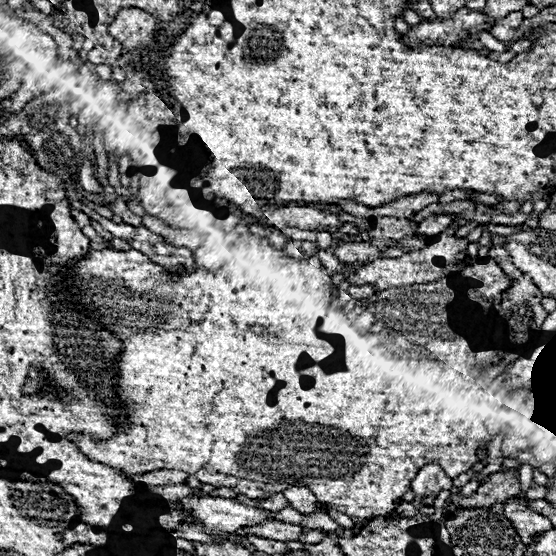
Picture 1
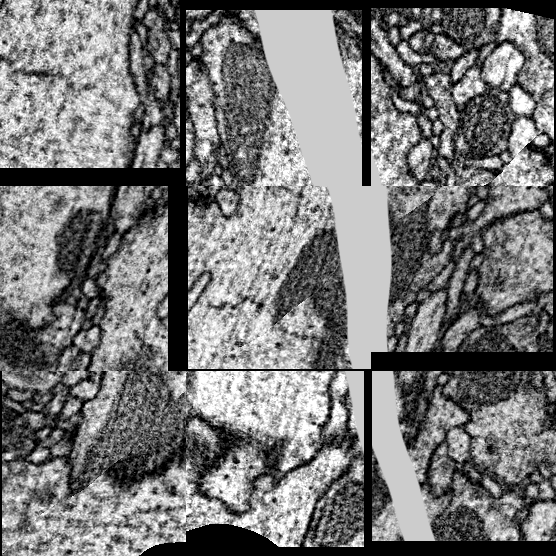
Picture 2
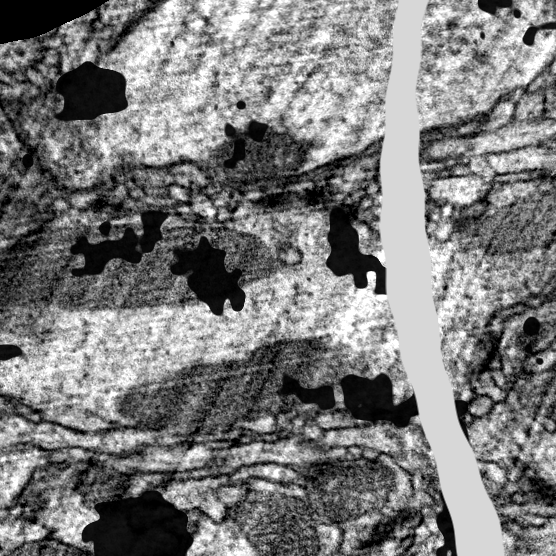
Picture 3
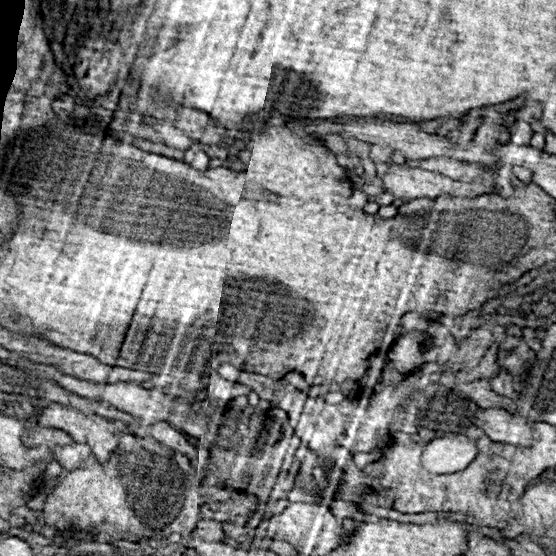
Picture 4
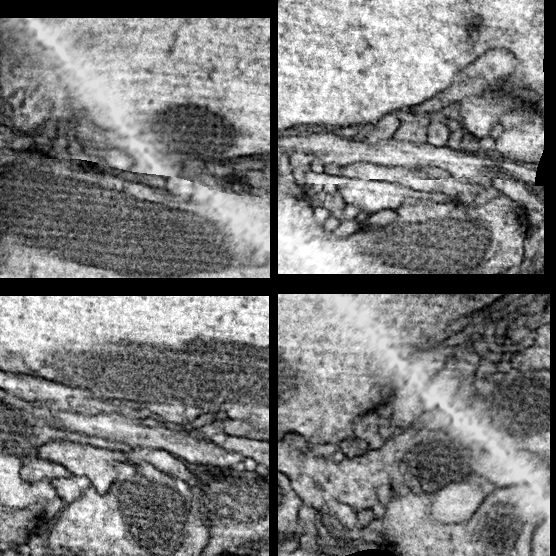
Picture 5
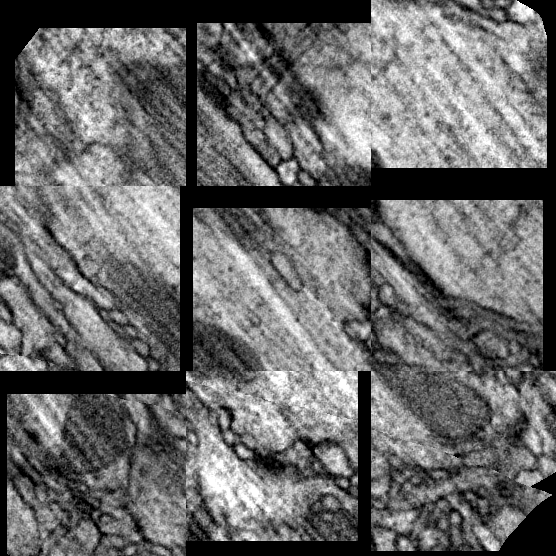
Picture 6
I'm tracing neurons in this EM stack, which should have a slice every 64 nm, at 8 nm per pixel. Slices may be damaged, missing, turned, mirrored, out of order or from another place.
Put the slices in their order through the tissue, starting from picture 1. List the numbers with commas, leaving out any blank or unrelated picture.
1, 2, 6, 4, 5, 3

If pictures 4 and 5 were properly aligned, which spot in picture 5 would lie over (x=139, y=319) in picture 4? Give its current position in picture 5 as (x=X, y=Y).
(x=131, y=350)

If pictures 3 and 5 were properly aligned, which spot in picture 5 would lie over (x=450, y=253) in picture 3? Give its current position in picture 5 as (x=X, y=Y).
(x=342, y=254)

